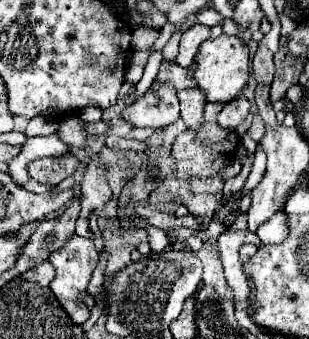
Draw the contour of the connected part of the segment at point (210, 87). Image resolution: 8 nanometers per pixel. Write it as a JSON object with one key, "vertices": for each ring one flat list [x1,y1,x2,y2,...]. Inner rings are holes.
{"vertices":[[220,34,218,38,208,38,202,42,200,52,196,56,198,68,194,72,194,78,198,82,198,88,206,94,208,102,230,102,234,100,242,88,248,84,250,78,250,50,246,42,238,36,228,36]]}

